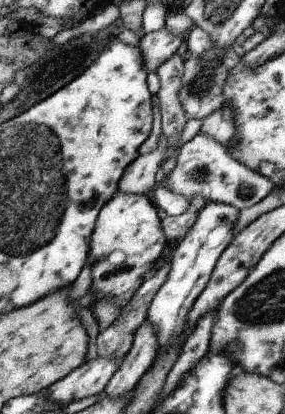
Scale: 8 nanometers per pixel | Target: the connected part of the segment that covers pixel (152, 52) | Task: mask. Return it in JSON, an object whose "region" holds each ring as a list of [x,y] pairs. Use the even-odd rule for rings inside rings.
{"region":[[[166,28],[153,33],[146,33],[139,41],[145,71],[156,73],[159,65],[163,65],[175,52],[183,51],[183,44],[184,37],[169,33]]]}

